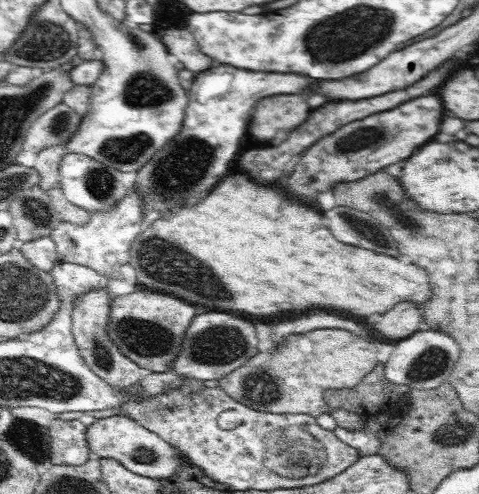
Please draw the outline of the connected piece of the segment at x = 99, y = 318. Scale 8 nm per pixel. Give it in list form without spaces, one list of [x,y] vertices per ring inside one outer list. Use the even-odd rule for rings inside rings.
[[[107,286],[93,287],[91,290],[85,291],[84,294],[78,294],[73,299],[73,305],[70,308],[72,329],[74,329],[75,342],[87,366],[106,384],[110,384],[115,388],[124,388],[140,383],[152,372],[141,368],[129,357],[126,357],[120,351],[120,348],[111,341],[107,328],[111,320],[111,305],[113,303],[114,297],[108,294]]]

